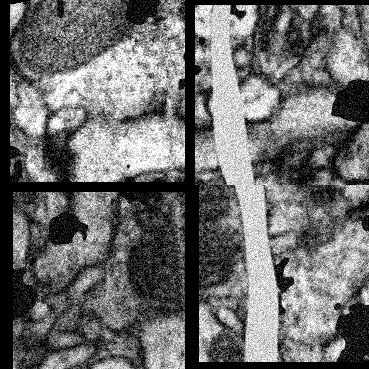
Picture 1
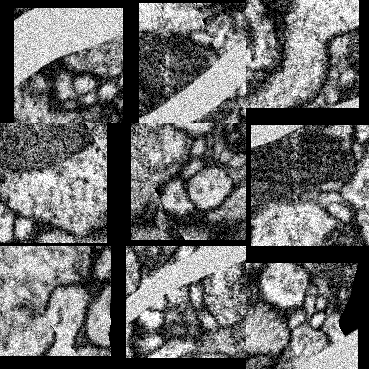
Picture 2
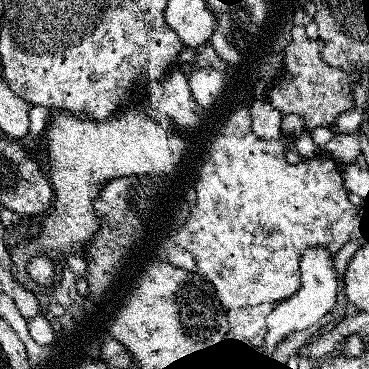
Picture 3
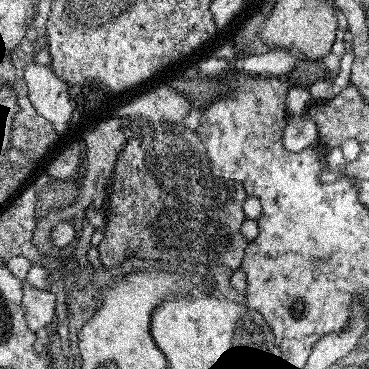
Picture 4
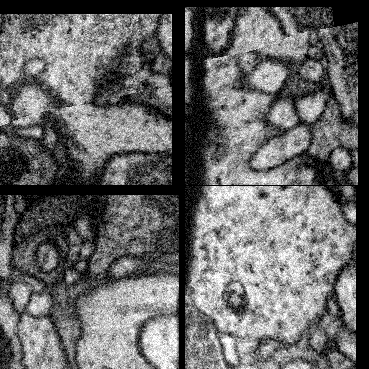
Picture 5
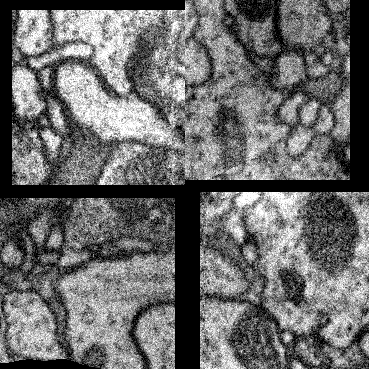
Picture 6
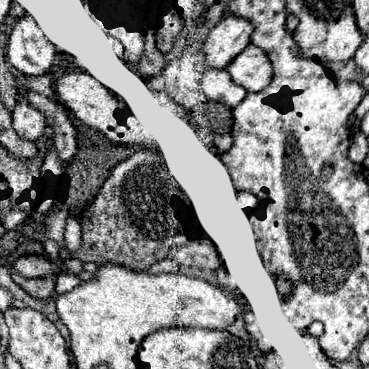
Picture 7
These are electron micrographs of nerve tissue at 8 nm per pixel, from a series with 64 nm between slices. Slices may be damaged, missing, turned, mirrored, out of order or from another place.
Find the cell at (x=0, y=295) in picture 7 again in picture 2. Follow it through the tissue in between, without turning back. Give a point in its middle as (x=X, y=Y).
(x=150, y=321)

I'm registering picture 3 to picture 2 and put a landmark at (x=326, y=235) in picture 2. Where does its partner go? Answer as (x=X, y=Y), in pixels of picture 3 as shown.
(x=173, y=284)

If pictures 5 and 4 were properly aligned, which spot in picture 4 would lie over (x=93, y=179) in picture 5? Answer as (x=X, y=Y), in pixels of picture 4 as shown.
(x=111, y=156)

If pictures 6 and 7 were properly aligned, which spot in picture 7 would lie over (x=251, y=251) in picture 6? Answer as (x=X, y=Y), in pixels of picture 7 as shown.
(x=224, y=280)

